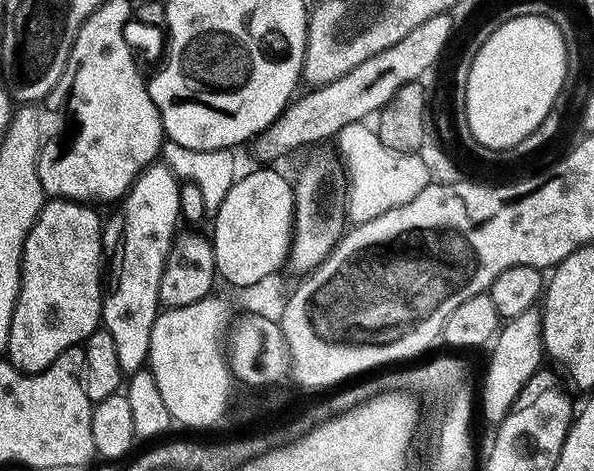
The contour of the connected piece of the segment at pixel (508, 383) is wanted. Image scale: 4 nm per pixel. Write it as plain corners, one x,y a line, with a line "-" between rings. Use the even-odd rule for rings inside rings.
531,309
520,313
520,317
505,320
504,326
493,340
493,347
494,352
490,355
490,364
486,367
486,376
483,377
482,383
480,379
480,415
482,411
483,417
491,425
497,425
512,410
514,402
522,392
522,386
543,366
541,314

